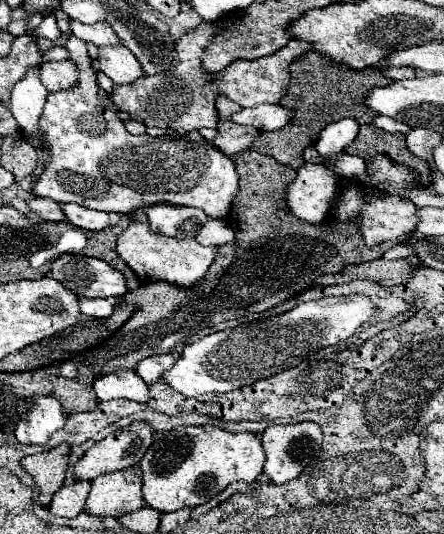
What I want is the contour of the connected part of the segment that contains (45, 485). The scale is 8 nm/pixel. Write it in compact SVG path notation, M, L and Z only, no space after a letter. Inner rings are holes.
M61 443L53 451L43 451L43 453L21 459L21 465L35 479L35 483L39 487L39 503L45 507L51 503L55 491L65 481L69 453L71 453L71 447L67 443Z

